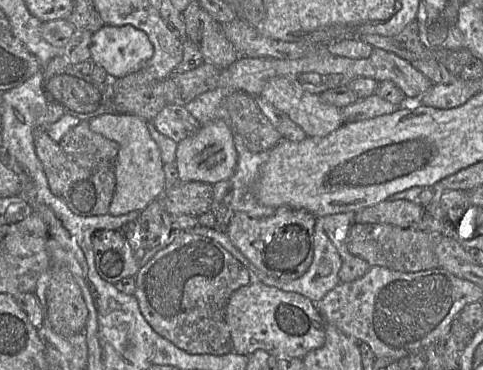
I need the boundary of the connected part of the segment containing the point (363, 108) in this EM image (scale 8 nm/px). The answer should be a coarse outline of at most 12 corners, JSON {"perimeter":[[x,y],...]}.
{"perimeter":[[374,94],[341,109],[346,124],[390,114],[401,105]]}

